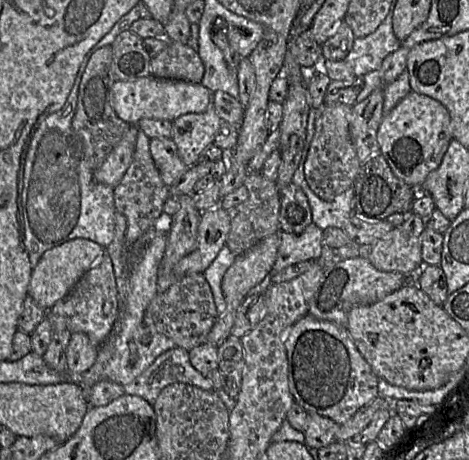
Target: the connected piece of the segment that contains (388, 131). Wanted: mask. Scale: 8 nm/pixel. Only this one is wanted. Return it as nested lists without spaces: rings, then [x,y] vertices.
[[[412,91],[383,117],[377,131],[380,154],[393,174],[413,188],[419,188],[428,175],[439,167],[452,140],[451,118],[446,107],[429,96]]]

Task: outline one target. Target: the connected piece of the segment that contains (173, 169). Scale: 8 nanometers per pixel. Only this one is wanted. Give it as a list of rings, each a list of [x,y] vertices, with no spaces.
[[[165,137],[150,139],[150,153],[163,182],[174,186],[188,170],[181,159],[175,142]]]

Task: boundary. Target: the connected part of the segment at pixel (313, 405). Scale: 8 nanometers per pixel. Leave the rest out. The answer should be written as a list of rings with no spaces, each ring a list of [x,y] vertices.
[[[308,314],[293,325],[285,347],[288,357],[290,393],[294,403],[300,405],[308,414],[315,413],[342,425],[379,395],[378,377],[358,351],[345,325],[319,320]]]

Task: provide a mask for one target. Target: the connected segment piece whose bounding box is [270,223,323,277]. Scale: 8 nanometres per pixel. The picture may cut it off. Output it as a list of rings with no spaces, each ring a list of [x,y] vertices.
[[[311,223],[302,233],[278,232],[280,240],[271,277],[284,268],[303,261],[317,260],[322,251],[323,230]]]

